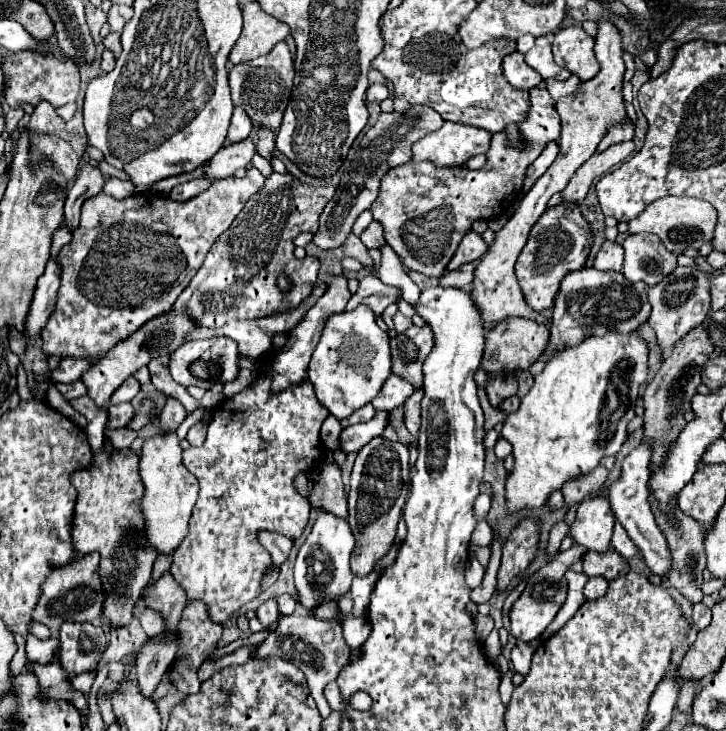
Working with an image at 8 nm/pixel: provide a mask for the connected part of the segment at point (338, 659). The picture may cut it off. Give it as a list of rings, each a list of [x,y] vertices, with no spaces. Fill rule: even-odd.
[[[342,612],[334,618],[334,620],[318,620],[310,614],[292,614],[292,616],[284,616],[276,630],[258,646],[256,650],[256,658],[264,658],[264,656],[280,656],[286,660],[292,660],[292,664],[296,668],[300,668],[306,674],[308,680],[308,688],[312,698],[316,700],[318,708],[330,708],[326,698],[324,698],[324,686],[332,680],[336,680],[338,672],[350,662],[350,648],[346,646],[344,638],[342,638]]]

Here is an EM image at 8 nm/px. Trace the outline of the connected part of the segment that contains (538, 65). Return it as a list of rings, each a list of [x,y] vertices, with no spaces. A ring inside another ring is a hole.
[[[540,36],[536,40],[536,44],[530,48],[530,52],[526,54],[526,64],[536,70],[544,80],[546,78],[558,78],[558,80],[566,80],[570,78],[570,70],[558,66],[552,58],[552,44],[548,36]]]

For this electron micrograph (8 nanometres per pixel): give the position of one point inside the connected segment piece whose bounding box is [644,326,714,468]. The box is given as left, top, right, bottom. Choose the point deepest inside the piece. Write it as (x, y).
(667, 397)

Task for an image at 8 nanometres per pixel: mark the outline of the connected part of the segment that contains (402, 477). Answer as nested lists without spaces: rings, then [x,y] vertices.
[[[382,436],[372,438],[356,456],[350,492],[348,492],[348,524],[356,538],[356,548],[350,556],[350,568],[356,576],[372,572],[376,560],[380,560],[392,546],[396,536],[396,524],[402,514],[402,506],[408,494],[408,448],[400,442],[390,442]]]

